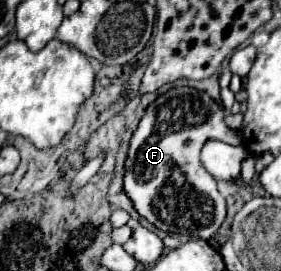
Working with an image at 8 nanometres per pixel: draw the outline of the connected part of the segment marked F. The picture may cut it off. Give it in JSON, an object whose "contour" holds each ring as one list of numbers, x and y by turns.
{"contour":[[175,86,165,94,157,96,157,100,147,106,143,118,139,120,131,136,129,152,125,158,123,190,131,198,135,210,163,232,179,232,193,238,209,240,225,220,225,198,217,190,217,180,209,172,205,172,199,160,201,144,207,138,241,144,241,134,225,128,223,108,209,94,195,90,191,86]]}

